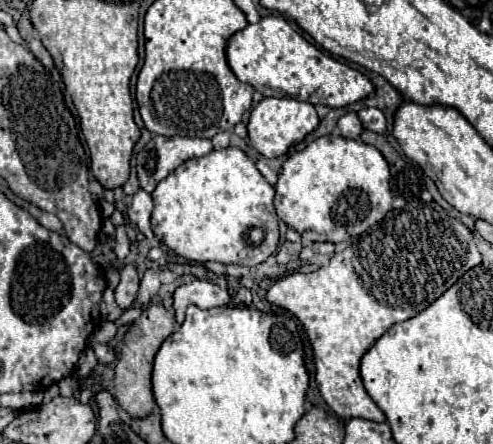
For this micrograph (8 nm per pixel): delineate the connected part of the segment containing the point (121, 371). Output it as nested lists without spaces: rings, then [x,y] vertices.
[[[150,304],[148,308],[144,308],[142,316],[132,322],[132,326],[128,328],[128,332],[124,336],[124,346],[118,354],[116,368],[114,368],[114,372],[116,372],[114,396],[120,404],[120,408],[126,410],[132,418],[142,418],[142,416],[150,414],[152,408],[156,406],[154,396],[152,396],[152,384],[150,384],[152,362],[154,362],[154,356],[156,356],[160,344],[174,332],[174,328],[176,328],[174,312],[166,310],[162,304]]]

